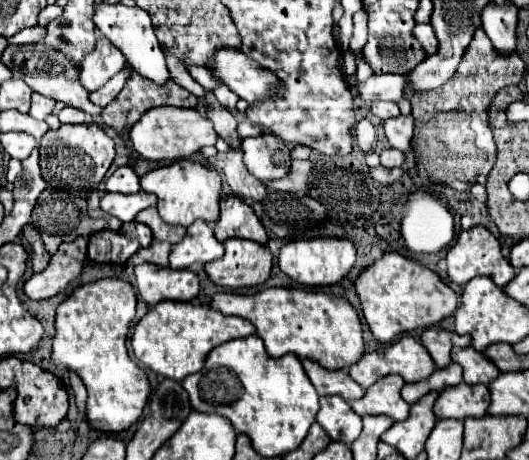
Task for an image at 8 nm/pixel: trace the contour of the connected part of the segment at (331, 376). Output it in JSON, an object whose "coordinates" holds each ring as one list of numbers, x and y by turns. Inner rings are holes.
{"coordinates":[[303,360,303,368,319,396,337,394,337,396,345,398,347,402,353,402,365,394,365,390,361,386,357,386,357,382,353,382,353,378,349,376,347,370,329,372,323,366,317,366,317,362,313,362,313,360]]}

